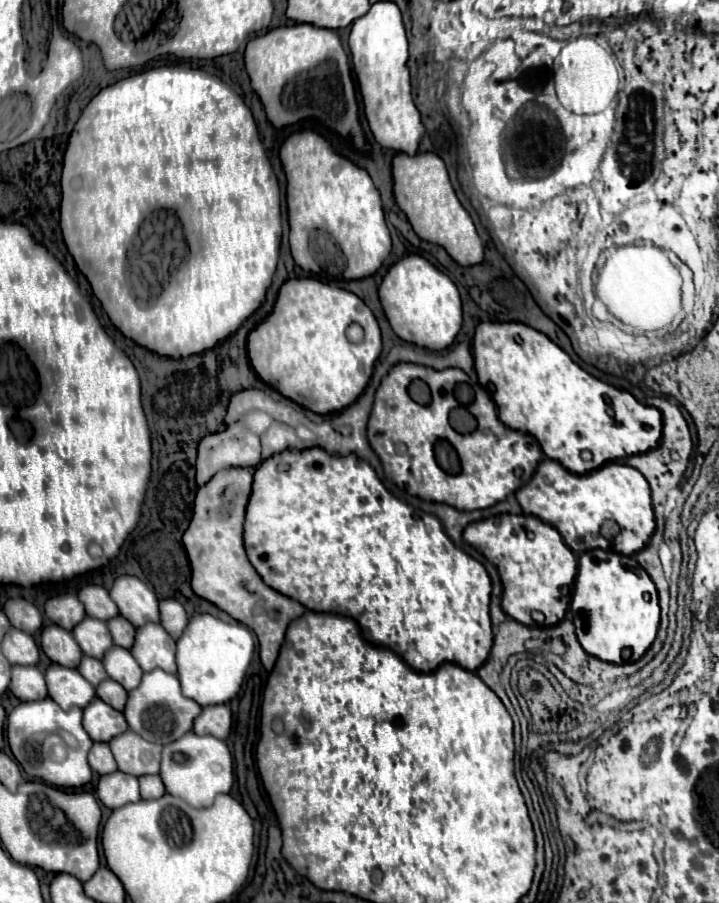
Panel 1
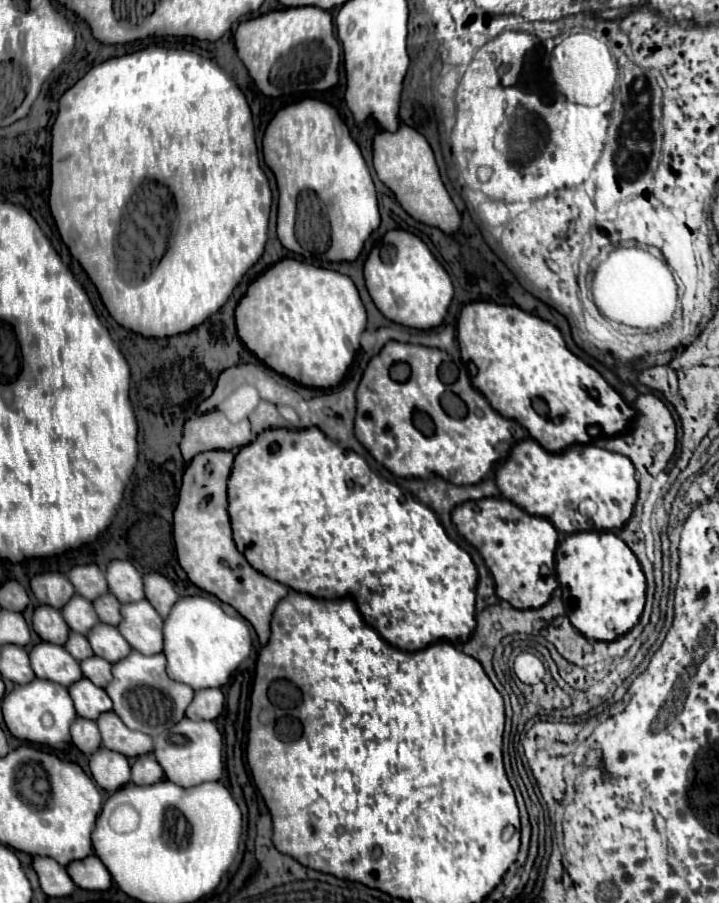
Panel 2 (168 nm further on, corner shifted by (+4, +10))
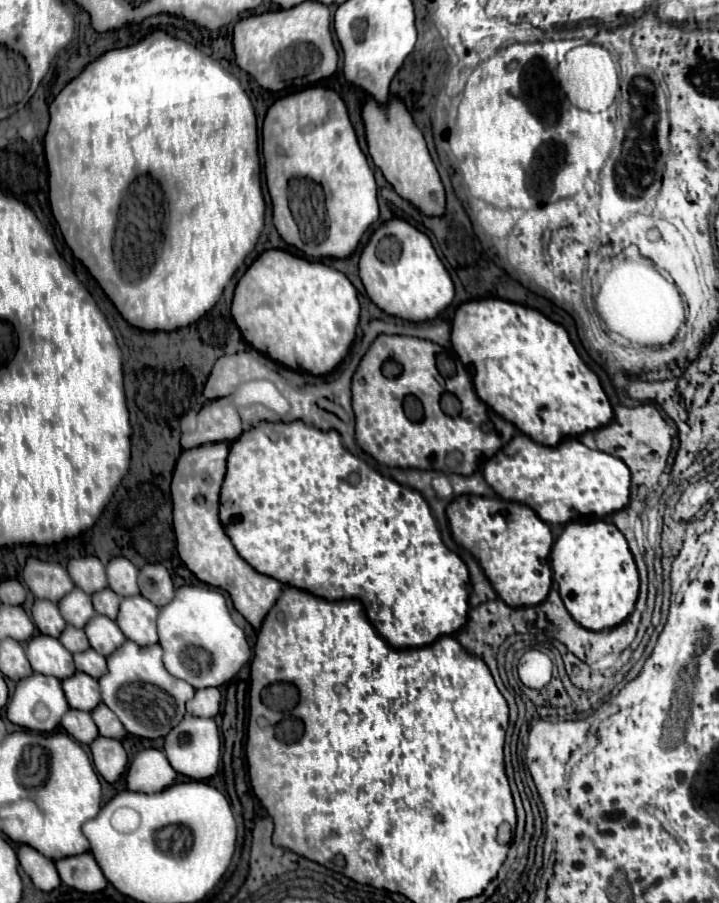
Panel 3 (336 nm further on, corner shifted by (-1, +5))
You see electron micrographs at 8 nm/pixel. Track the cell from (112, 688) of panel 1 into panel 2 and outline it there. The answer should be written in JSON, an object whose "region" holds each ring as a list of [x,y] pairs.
{"region":[[[92,656],[92,658],[84,660],[80,666],[82,666],[84,676],[86,676],[90,682],[94,682],[96,686],[106,688],[106,686],[110,684],[110,680],[112,680],[112,666],[110,666],[108,662],[104,662],[104,658]]]}

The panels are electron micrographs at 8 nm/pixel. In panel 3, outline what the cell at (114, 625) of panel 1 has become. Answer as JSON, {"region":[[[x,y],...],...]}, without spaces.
{"region":[[[105,587],[105,589],[97,591],[97,593],[93,593],[91,597],[93,597],[93,607],[95,607],[97,613],[101,613],[101,615],[109,615],[111,619],[117,617],[121,597],[119,597],[115,591],[111,591],[109,587]]]}

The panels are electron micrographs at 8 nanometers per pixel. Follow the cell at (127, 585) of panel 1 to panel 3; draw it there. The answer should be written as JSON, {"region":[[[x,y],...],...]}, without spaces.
{"region":[[[113,557],[107,563],[107,579],[109,579],[109,587],[119,597],[127,597],[127,595],[137,595],[139,593],[137,567],[125,557]]]}

